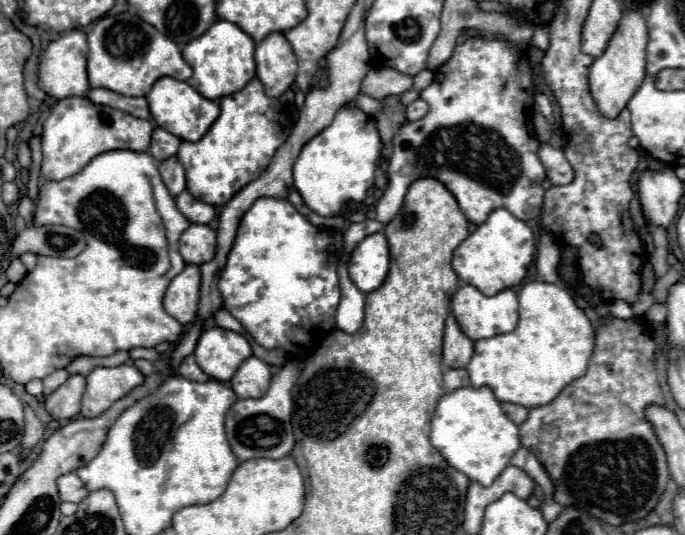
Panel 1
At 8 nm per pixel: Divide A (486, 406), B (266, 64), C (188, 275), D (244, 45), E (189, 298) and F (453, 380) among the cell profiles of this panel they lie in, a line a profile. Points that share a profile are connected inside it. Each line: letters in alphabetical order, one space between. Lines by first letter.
A
B
C E
D
F

